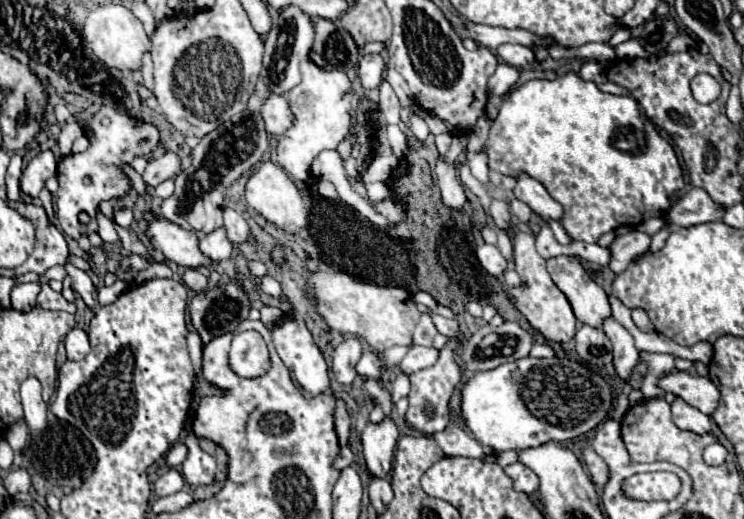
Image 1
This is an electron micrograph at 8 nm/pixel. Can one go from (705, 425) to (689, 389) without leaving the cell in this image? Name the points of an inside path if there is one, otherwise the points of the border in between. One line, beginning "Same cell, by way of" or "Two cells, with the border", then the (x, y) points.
Two cells, with the border (675, 396), (679, 396), (690, 406), (711, 417)

